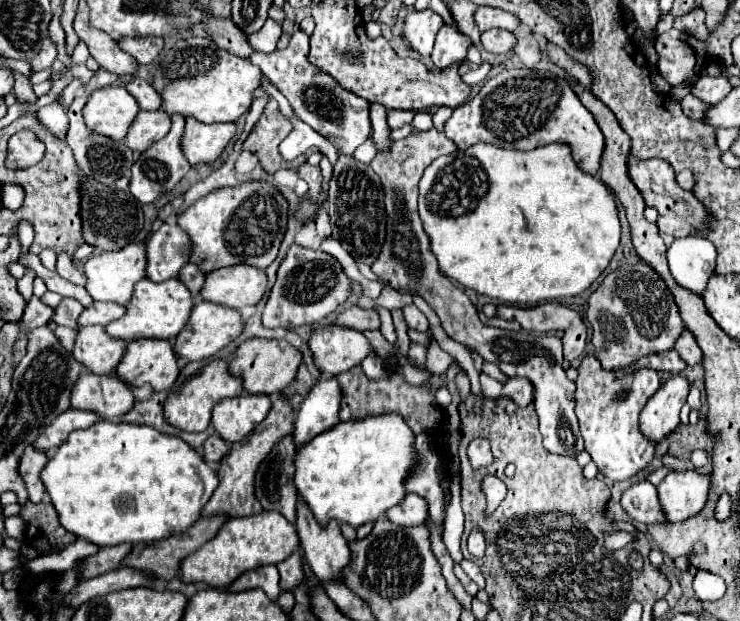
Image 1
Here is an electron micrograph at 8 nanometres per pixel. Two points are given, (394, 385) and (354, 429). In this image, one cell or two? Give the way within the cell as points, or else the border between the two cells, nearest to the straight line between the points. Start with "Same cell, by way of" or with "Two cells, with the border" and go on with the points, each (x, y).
Two cells, with the border (340, 421), (354, 420), (357, 416), (378, 416), (395, 413), (403, 417), (403, 420), (405, 420), (416, 435)

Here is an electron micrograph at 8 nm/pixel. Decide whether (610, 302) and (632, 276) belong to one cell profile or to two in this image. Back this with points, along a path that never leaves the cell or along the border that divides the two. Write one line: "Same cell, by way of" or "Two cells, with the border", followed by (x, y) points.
Same cell, by way of (620, 290)

